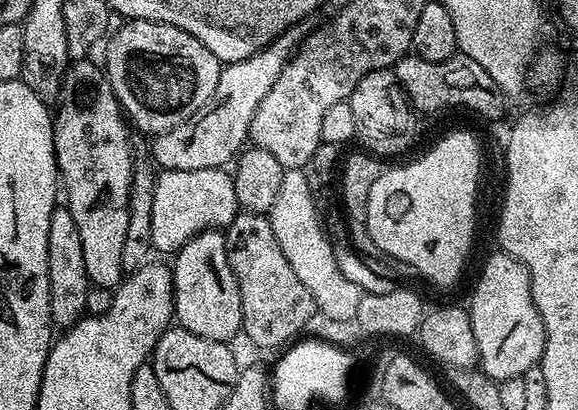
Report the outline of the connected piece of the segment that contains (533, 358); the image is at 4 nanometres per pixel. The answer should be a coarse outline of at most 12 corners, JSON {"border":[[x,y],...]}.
{"border":[[487,257],[468,310],[489,379],[541,364],[528,269]]}

